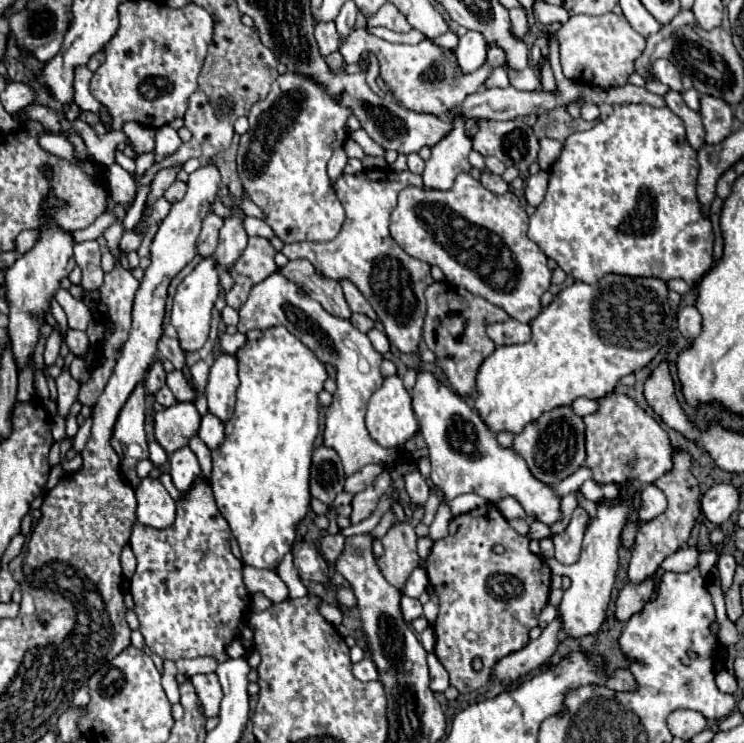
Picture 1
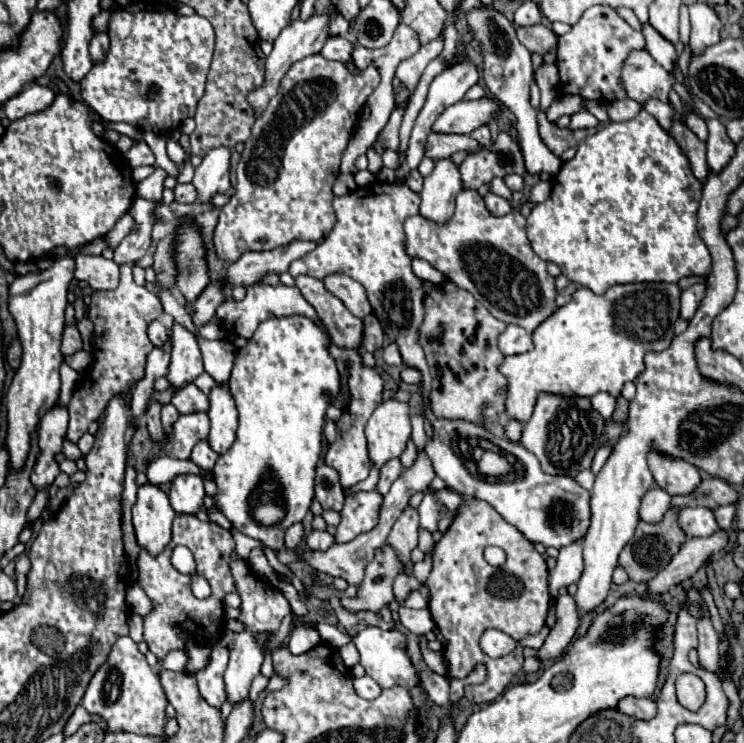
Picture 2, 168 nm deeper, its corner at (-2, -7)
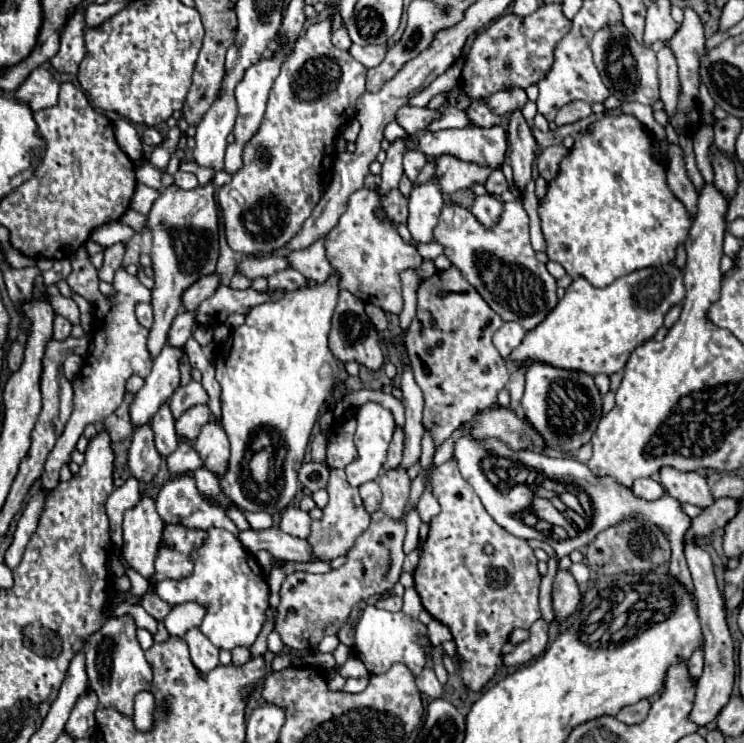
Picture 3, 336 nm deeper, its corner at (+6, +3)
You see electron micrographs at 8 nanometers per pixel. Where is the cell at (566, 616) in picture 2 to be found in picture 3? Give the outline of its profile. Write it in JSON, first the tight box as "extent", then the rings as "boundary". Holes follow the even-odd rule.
{"extent":[554,570,582,620],"boundary":[[[558,570],[556,580],[554,580],[554,612],[558,614],[560,620],[568,618],[580,604],[582,592],[578,582],[574,580],[574,576],[570,574],[570,570]]]}

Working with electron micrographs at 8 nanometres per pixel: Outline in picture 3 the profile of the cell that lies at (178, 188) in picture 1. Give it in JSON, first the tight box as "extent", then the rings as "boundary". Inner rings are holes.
{"extent":[174,170,198,190],"boundary":[[[178,170],[178,172],[174,174],[174,184],[176,184],[178,188],[182,188],[182,190],[194,190],[194,188],[198,186],[198,180],[196,180],[196,176],[194,176],[192,172],[182,172],[182,170]]]}

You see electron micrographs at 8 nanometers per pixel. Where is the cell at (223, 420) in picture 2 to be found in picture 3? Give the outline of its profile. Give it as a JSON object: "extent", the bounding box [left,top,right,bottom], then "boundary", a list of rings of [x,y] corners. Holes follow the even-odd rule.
{"extent":[194,420,230,478],"boundary":[[[216,420],[208,422],[208,426],[204,426],[200,436],[194,440],[194,448],[204,462],[202,468],[210,470],[218,478],[226,474],[230,446],[228,446],[228,436],[220,422],[216,422]]]}

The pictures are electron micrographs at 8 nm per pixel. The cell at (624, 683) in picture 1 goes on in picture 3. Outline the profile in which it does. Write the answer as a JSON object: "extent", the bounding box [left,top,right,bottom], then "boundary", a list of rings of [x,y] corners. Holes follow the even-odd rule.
{"extent":[616,700,650,724],"boundary":[[[640,700],[640,702],[632,704],[632,706],[622,708],[616,718],[618,718],[620,722],[624,722],[624,724],[640,724],[640,722],[646,720],[648,710],[650,710],[650,702],[648,702],[648,700]]]}

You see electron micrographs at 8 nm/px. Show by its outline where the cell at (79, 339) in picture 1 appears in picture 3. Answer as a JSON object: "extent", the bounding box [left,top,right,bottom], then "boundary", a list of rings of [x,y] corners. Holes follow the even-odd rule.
{"extent":[52,316,72,340],"boundary":[[[64,316],[54,318],[54,334],[52,334],[54,340],[66,340],[70,336],[70,330],[72,330],[72,324]]]}

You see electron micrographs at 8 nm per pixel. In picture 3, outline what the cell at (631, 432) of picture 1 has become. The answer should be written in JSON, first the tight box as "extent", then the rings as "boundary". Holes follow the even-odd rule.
{"extent":[660,466,714,510],"boundary":[[[666,466],[664,470],[660,470],[660,484],[678,502],[688,502],[702,510],[714,504],[714,498],[706,480],[696,472],[678,472]]]}

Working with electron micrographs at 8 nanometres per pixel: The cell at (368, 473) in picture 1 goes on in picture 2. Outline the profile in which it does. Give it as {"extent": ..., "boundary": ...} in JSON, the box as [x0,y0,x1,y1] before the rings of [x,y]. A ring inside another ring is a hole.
{"extent":[376,460,402,496],"boundary":[[[388,460],[382,468],[380,468],[380,480],[378,480],[378,486],[376,490],[384,496],[388,494],[388,488],[392,486],[392,482],[402,474],[402,466],[400,466],[400,460]]]}

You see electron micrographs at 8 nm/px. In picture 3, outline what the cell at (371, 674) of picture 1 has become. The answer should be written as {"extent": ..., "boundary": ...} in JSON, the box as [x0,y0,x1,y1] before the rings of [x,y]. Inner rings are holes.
{"extent":[344,678,368,694],"boundary":[[[348,678],[346,686],[344,686],[344,692],[358,694],[358,692],[366,690],[366,686],[368,686],[368,678]]]}

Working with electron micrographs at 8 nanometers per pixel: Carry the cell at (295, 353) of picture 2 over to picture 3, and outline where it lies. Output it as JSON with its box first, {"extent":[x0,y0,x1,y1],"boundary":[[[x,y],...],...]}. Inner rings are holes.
{"extent":[216,272,340,516],"boundary":[[[334,272],[332,276],[328,276],[328,280],[324,284],[318,284],[314,280],[308,280],[308,284],[304,288],[298,288],[298,290],[288,290],[284,292],[282,298],[274,300],[274,302],[264,302],[264,304],[258,304],[254,306],[248,314],[246,314],[246,320],[242,326],[234,328],[230,338],[220,346],[220,352],[218,352],[218,360],[216,360],[216,380],[220,382],[222,386],[222,396],[220,396],[220,404],[222,404],[222,424],[224,424],[224,430],[228,434],[228,440],[230,440],[230,466],[228,466],[228,474],[224,474],[224,478],[220,478],[220,486],[224,490],[224,494],[228,494],[232,498],[232,502],[240,508],[240,510],[262,510],[262,512],[268,512],[272,516],[276,516],[280,510],[284,510],[284,506],[288,506],[296,492],[298,492],[298,470],[302,466],[302,458],[304,458],[304,452],[306,452],[306,446],[308,446],[308,440],[310,440],[310,434],[312,434],[312,428],[320,416],[320,408],[324,406],[326,398],[330,396],[332,388],[335,386],[334,367],[338,366],[337,362],[334,362],[336,358],[332,356],[330,348],[328,348],[328,334],[330,334],[330,324],[332,324],[332,314],[334,314],[334,308],[336,308],[336,302],[338,302],[338,282],[340,282],[340,274]]]}

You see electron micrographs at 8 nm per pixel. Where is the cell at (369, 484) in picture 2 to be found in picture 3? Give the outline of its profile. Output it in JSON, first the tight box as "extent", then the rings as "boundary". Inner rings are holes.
{"extent":[346,402,394,488],"boundary":[[[366,402],[358,412],[356,412],[356,434],[354,434],[354,444],[358,448],[358,460],[350,462],[346,466],[346,476],[350,486],[358,488],[360,484],[368,482],[368,480],[376,480],[382,472],[382,466],[386,462],[386,452],[388,452],[388,444],[392,440],[392,432],[394,432],[394,418],[392,412],[386,410],[384,406],[376,404],[376,402]]]}

